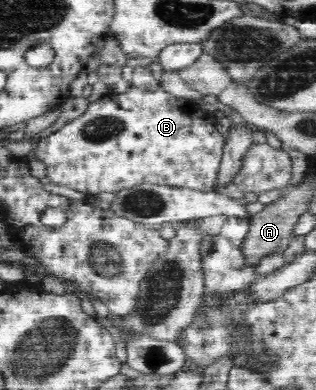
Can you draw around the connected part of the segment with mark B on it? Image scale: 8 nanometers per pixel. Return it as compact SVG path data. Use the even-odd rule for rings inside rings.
M131 86L124 93L109 92L90 103L82 115L40 139L35 156L36 160L46 164L45 178L48 182L73 188L88 196L101 192L117 193L142 184L208 192L214 189L226 142L224 136L215 129L218 117L219 114L206 113L195 101L177 98L161 86L154 91L143 91Z

